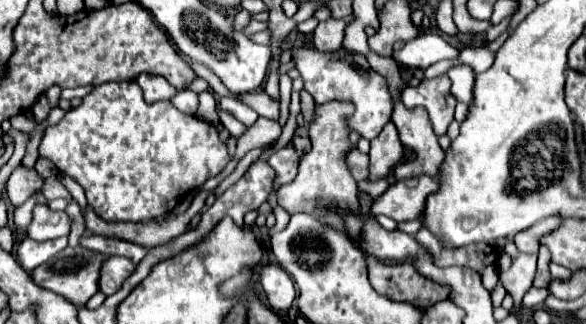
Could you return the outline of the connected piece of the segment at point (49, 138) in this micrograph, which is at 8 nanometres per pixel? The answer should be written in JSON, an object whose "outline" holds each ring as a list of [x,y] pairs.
{"outline":[[[136,81],[94,87],[94,91],[82,99],[80,107],[70,109],[60,123],[46,127],[38,155],[50,159],[62,173],[80,183],[86,191],[88,205],[100,219],[110,223],[136,223],[168,215],[186,193],[204,185],[210,177],[216,177],[228,163],[226,145],[220,141],[214,125],[180,113],[170,101],[148,105]]]}

